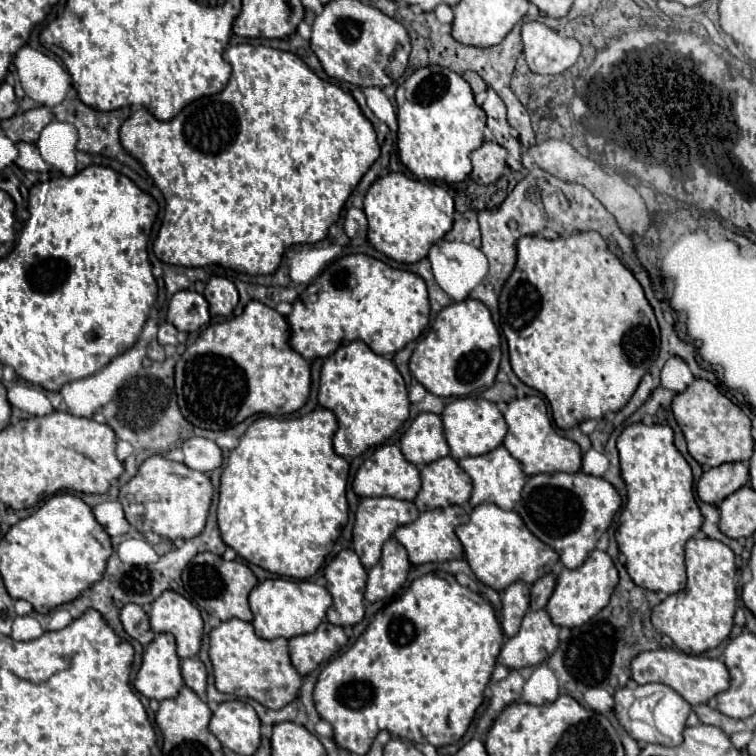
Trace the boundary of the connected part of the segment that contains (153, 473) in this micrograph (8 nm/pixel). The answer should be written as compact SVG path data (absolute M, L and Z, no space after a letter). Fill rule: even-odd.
M161 455L145 459L137 475L131 481L127 481L119 491L119 501L123 503L127 521L139 533L155 531L169 541L191 539L203 531L211 497L213 487L205 473L193 471L183 463L169 461Z

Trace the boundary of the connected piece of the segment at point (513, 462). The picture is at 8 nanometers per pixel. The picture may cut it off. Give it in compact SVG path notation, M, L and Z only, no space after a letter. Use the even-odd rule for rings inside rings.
M497 447L495 451L485 455L465 457L465 459L459 459L457 463L473 481L473 495L469 499L469 507L477 507L481 503L495 503L497 507L511 511L519 503L521 489L527 481L527 475L523 473L521 463L515 457L511 457L511 453L505 447Z

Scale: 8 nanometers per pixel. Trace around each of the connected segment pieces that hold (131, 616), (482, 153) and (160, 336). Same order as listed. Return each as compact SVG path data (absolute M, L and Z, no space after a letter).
M127 603L121 609L121 623L123 623L125 633L129 637L133 637L135 641L139 641L141 645L151 643L151 639L155 637L155 633L149 627L147 613L139 605L135 605L135 603Z
M497 141L483 143L477 151L471 153L471 163L473 163L471 179L479 185L495 183L503 175L503 169L507 165L505 159L507 159L507 149L501 147Z
M161 323L159 325L159 333L157 333L157 341L161 345L177 345L177 329L171 323Z

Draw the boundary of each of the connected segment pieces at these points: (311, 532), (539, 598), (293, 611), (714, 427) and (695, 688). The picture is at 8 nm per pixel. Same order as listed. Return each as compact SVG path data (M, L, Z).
M317 407L303 419L259 417L249 425L239 445L231 451L221 475L217 523L221 539L247 563L281 577L309 579L331 553L347 523L347 475L349 463L333 451L337 419L329 409Z
M549 573L531 585L531 609L539 611L547 605L555 587L555 577Z
M267 579L259 583L251 595L249 605L253 611L255 635L261 639L291 639L297 635L313 633L325 619L331 605L331 595L325 587L311 581L291 581L291 579Z
M695 379L683 393L677 393L671 403L671 409L677 425L683 431L691 457L699 465L717 467L729 461L747 463L751 459L755 441L751 437L749 417L733 401L721 395L719 389L707 379Z
M655 649L655 651L643 651L641 655L637 655L631 663L631 679L639 685L665 683L673 687L691 705L707 703L711 697L715 697L717 693L729 687L729 671L723 661L709 659L703 655L687 655L675 649Z

